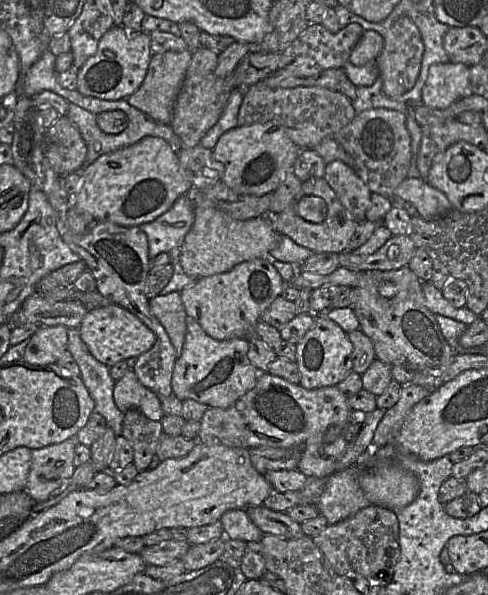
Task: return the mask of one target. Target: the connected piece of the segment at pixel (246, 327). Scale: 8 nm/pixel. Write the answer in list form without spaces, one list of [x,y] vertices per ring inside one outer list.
[[[256,258],[236,265],[230,271],[196,279],[194,284],[180,291],[181,300],[186,315],[195,320],[202,329],[213,339],[228,340],[243,338],[248,341],[248,358],[259,370],[267,373],[269,365],[277,358],[274,350],[262,340],[253,337],[253,327],[270,304],[282,294],[286,283],[268,258]]]

